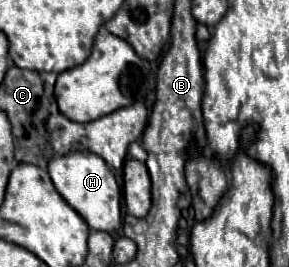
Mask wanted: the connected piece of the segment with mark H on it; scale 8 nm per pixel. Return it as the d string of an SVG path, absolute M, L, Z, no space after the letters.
M71 152L65 156L55 156L49 162L49 176L57 192L67 200L71 208L75 208L83 216L89 228L113 232L121 226L121 190L113 170L101 156L95 156L91 152Z

